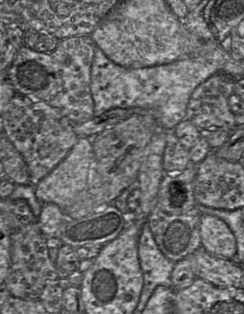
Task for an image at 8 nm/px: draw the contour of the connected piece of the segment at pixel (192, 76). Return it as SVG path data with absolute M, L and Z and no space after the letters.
M95 47L94 58L93 58L92 66L91 66L91 85L90 85L91 95L92 95L93 102L94 102L94 117L98 117L98 116L102 115L103 113L105 113L106 111L113 109L113 108L125 108L125 109L130 108L131 109L131 108L139 107L139 108L148 109L148 115L143 115L143 116L153 117L155 119L155 121L157 122L160 130L173 131L175 126L185 119L188 102L190 100L190 97L191 97L193 91L201 83L205 82L208 78L210 78L211 76L215 75L215 74L218 74L218 73L220 73L220 72L216 65L214 65L210 62L207 62L207 61L198 61L198 60L178 60L178 61L174 61L169 64L162 64L162 65L141 67L141 68L124 67L124 66L118 65L118 64L114 63L113 61L111 61L103 53L103 51L101 49L99 49L98 47Z

